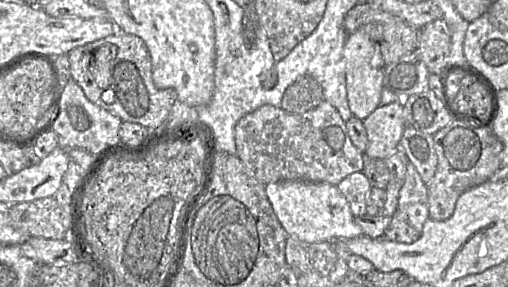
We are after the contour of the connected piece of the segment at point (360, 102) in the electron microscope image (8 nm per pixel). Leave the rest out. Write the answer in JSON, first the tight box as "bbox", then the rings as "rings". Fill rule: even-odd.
{"bbox":[343,24,385,120],"rings":[[[367,24],[348,34],[343,47],[346,68],[346,88],[349,108],[354,117],[364,120],[377,107],[383,89],[385,64],[380,53],[382,27],[378,24]]]}

